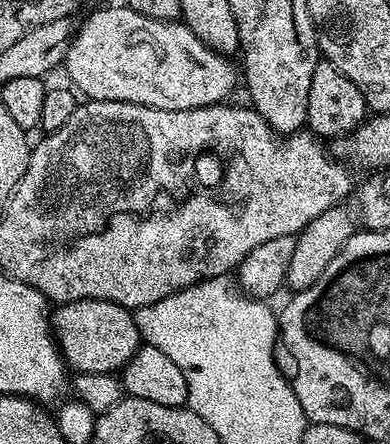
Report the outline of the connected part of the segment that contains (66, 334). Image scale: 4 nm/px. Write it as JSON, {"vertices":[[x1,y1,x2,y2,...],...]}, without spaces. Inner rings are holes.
{"vertices":[[76,300,61,303,53,311,52,329,66,360,67,367,79,374,104,372,112,374,132,360,140,345,140,332,134,314,108,300]]}

